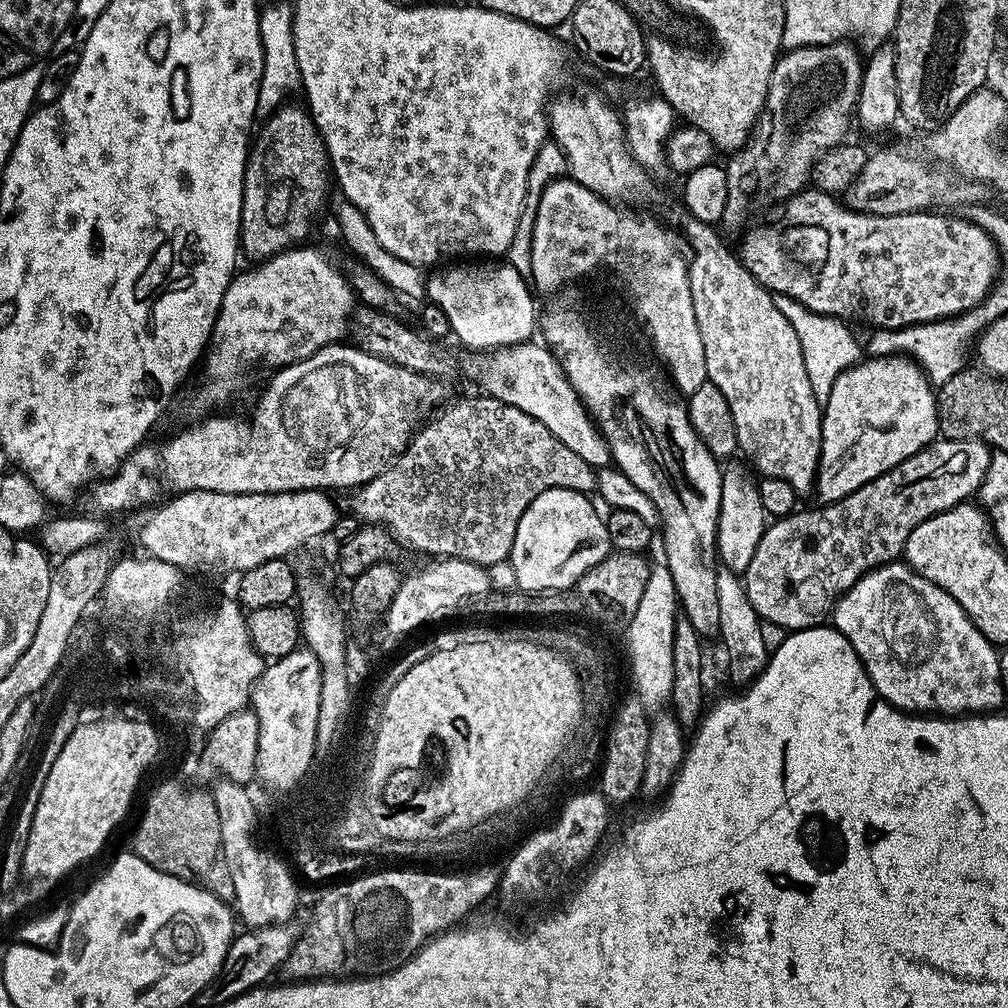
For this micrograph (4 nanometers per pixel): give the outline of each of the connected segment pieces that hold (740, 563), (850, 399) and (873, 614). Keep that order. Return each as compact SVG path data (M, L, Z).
M743 463L732 464L723 469L720 477L722 498L720 499L720 517L716 523L716 551L725 569L733 574L747 573L754 558L754 550L764 536L766 513L757 481L744 473Z
M900 354L889 355L890 356L880 356L877 360L867 360L867 358L864 358L853 364L852 367L847 368L834 382L834 386L830 390L827 400L823 401L822 415L820 417L820 467L814 488L817 493L820 491L820 496L824 499L824 502L838 501L842 499L843 496L848 496L862 486L866 486L867 484L887 477L889 474L895 473L901 464L905 464L911 456L917 456L920 452L925 451L925 449L931 445L928 443L930 443L935 436L939 437L941 435L940 406L938 403L937 389L932 386L925 376L924 370L915 360L905 358Z
M885 566L877 568L875 572L869 572L857 582L852 589L844 593L839 600L836 601L831 613L830 620L837 632L840 632L847 638L852 647L855 659L859 660L860 665L866 670L866 674L870 678L870 682L876 688L876 693L881 696L886 703L892 705L893 708L899 708L902 712L909 714L939 714L944 718L960 718L965 714L988 714L991 708L999 709L1000 703L1004 700L1004 684L1000 681L1000 664L996 661L997 649L988 643L987 638L982 636L977 628L971 622L965 623L965 628L960 632L960 640L954 633L940 632L940 628L936 625L934 617L928 613L928 608L924 605L924 600L912 588L907 588L904 584L892 580L891 567Z

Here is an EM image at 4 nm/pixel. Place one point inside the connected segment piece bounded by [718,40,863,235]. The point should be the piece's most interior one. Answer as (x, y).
(788, 138)

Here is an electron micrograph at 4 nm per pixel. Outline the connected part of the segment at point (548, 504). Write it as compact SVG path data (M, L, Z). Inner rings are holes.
M551 488L538 494L538 498L526 506L514 534L510 557L510 572L519 591L543 593L545 590L571 589L591 567L598 566L609 556L610 545L604 520L592 509L588 499L585 493L576 492L573 488Z

